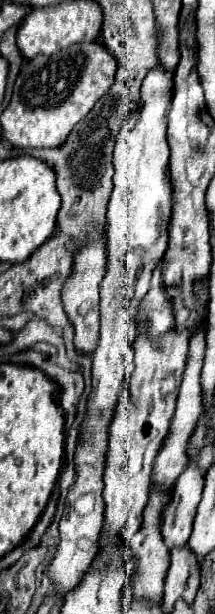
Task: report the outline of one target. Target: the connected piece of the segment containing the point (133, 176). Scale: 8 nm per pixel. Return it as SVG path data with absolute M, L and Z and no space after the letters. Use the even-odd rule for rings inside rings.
M162 25L154 27L156 41L156 65L148 71L142 91L140 105L142 113L138 123L132 129L124 129L118 135L118 143L114 149L114 191L108 203L106 213L106 235L108 235L108 271L100 287L100 339L98 347L92 355L92 393L88 395L86 417L80 425L80 441L76 447L74 463L76 463L76 479L72 489L68 491L66 509L60 519L60 545L56 557L48 565L48 573L52 579L52 589L60 595L72 591L84 571L90 567L102 533L104 521L104 467L108 453L108 427L114 417L118 405L118 391L122 381L134 367L134 323L132 309L140 303L142 293L148 291L152 263L162 257L168 249L168 227L172 217L172 201L174 201L174 183L170 177L170 145L166 139L168 131L168 107L172 105L174 91L174 71L166 69L158 59L158 47L162 41ZM134 247L142 247L148 251L148 257L136 257L130 251Z

